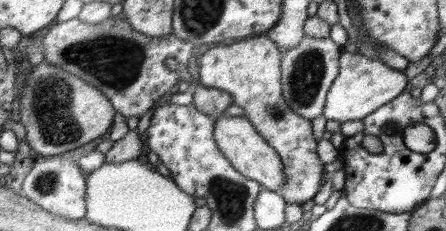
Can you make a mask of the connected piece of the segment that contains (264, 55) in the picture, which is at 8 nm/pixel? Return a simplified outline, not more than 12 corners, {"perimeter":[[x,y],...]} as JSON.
{"perimeter":[[264,34],[205,47],[199,84],[228,92],[280,155],[277,190],[309,206],[324,172]]}

